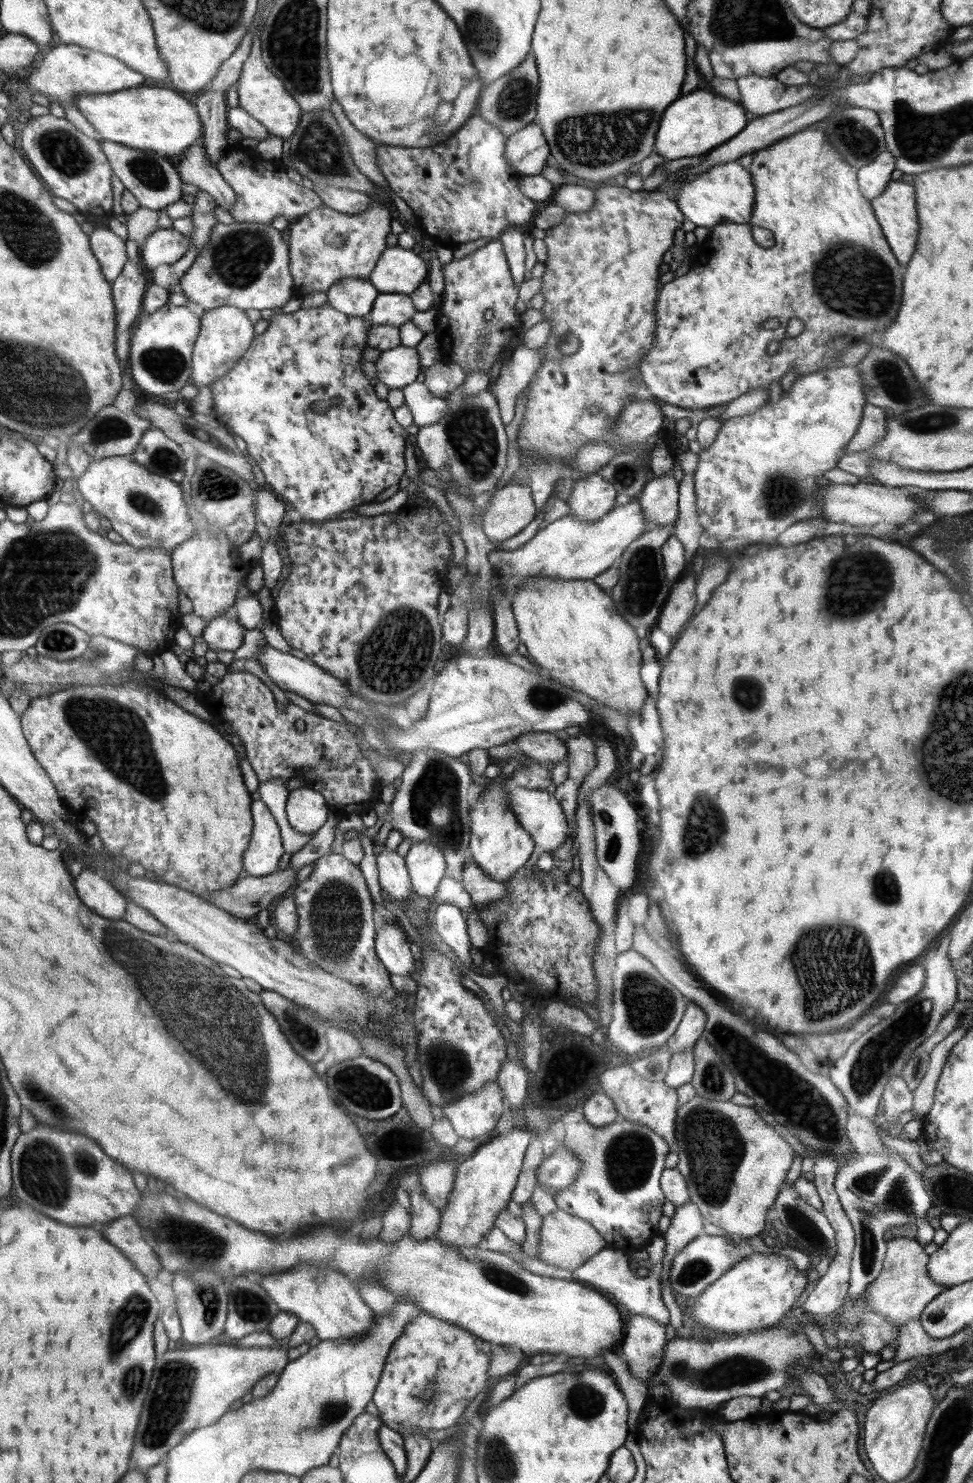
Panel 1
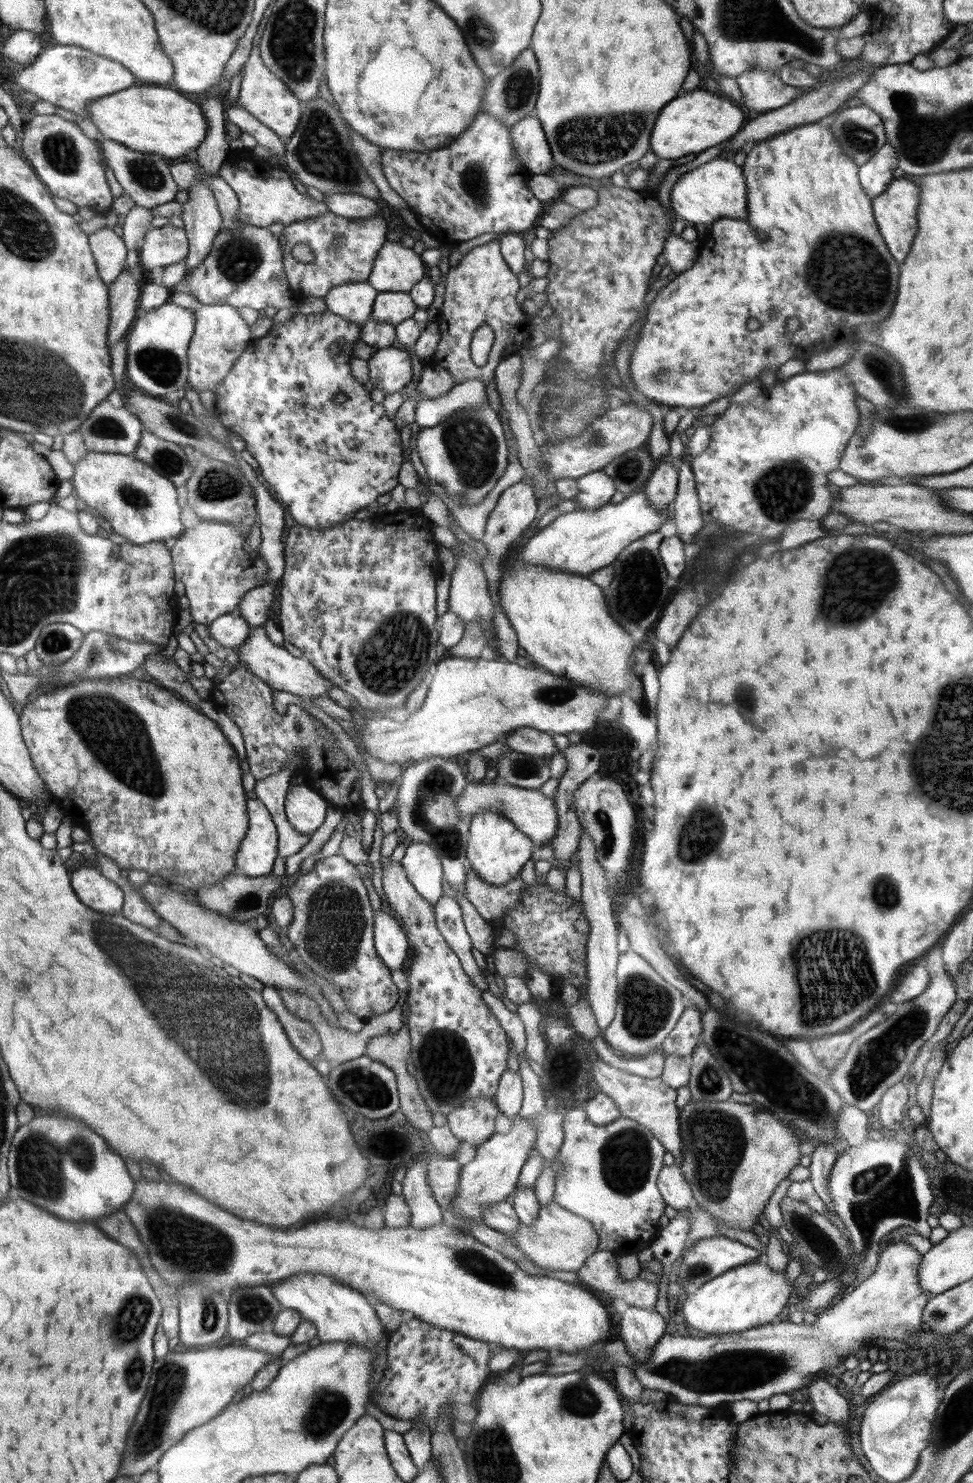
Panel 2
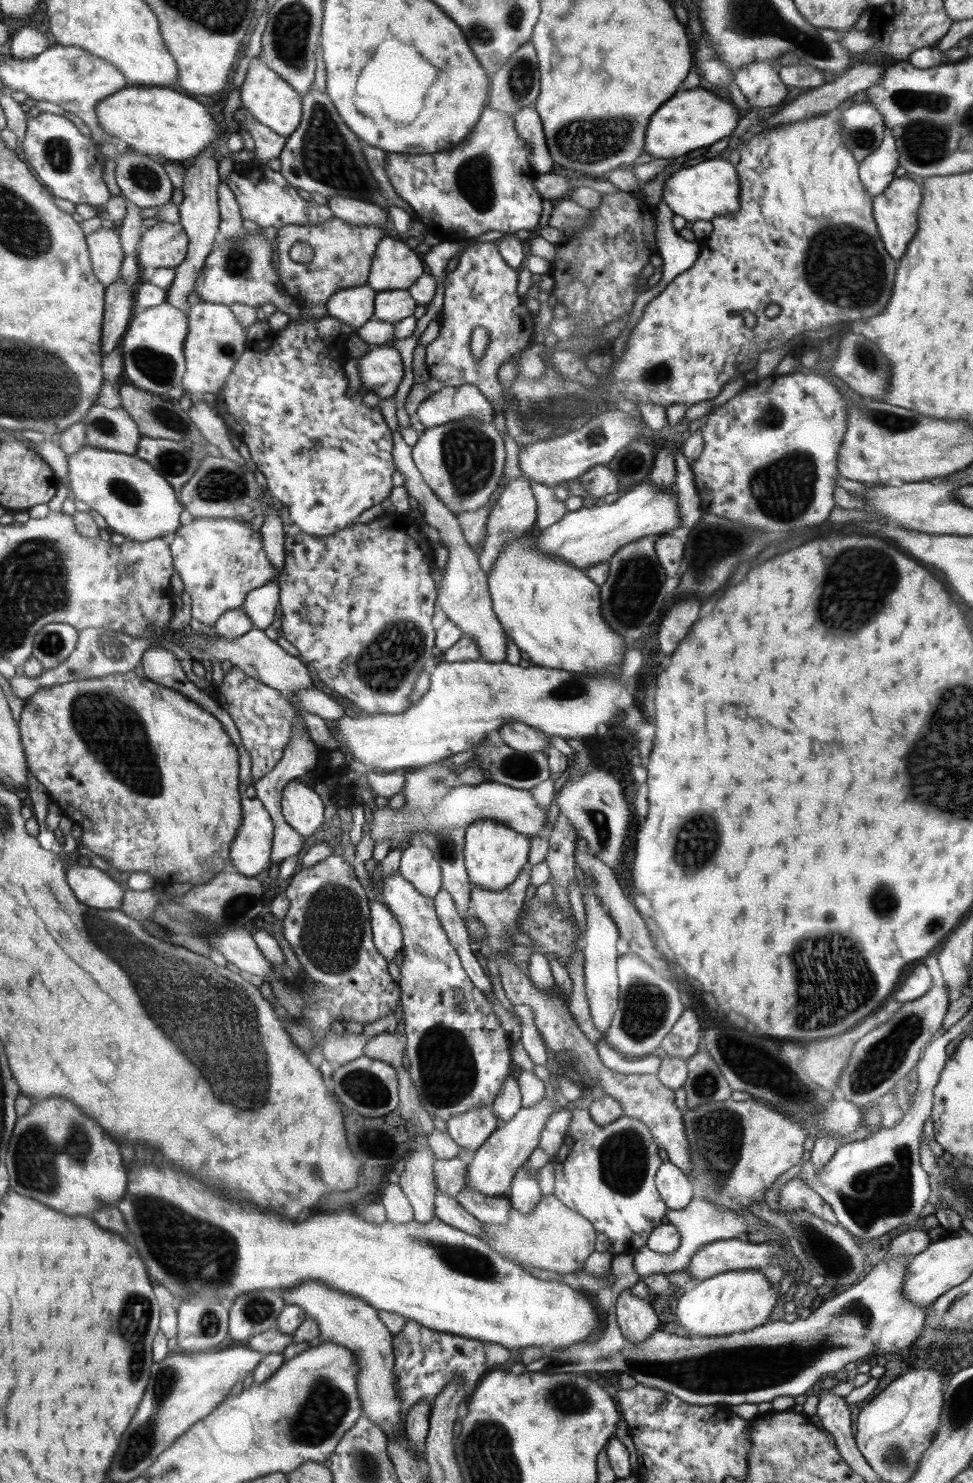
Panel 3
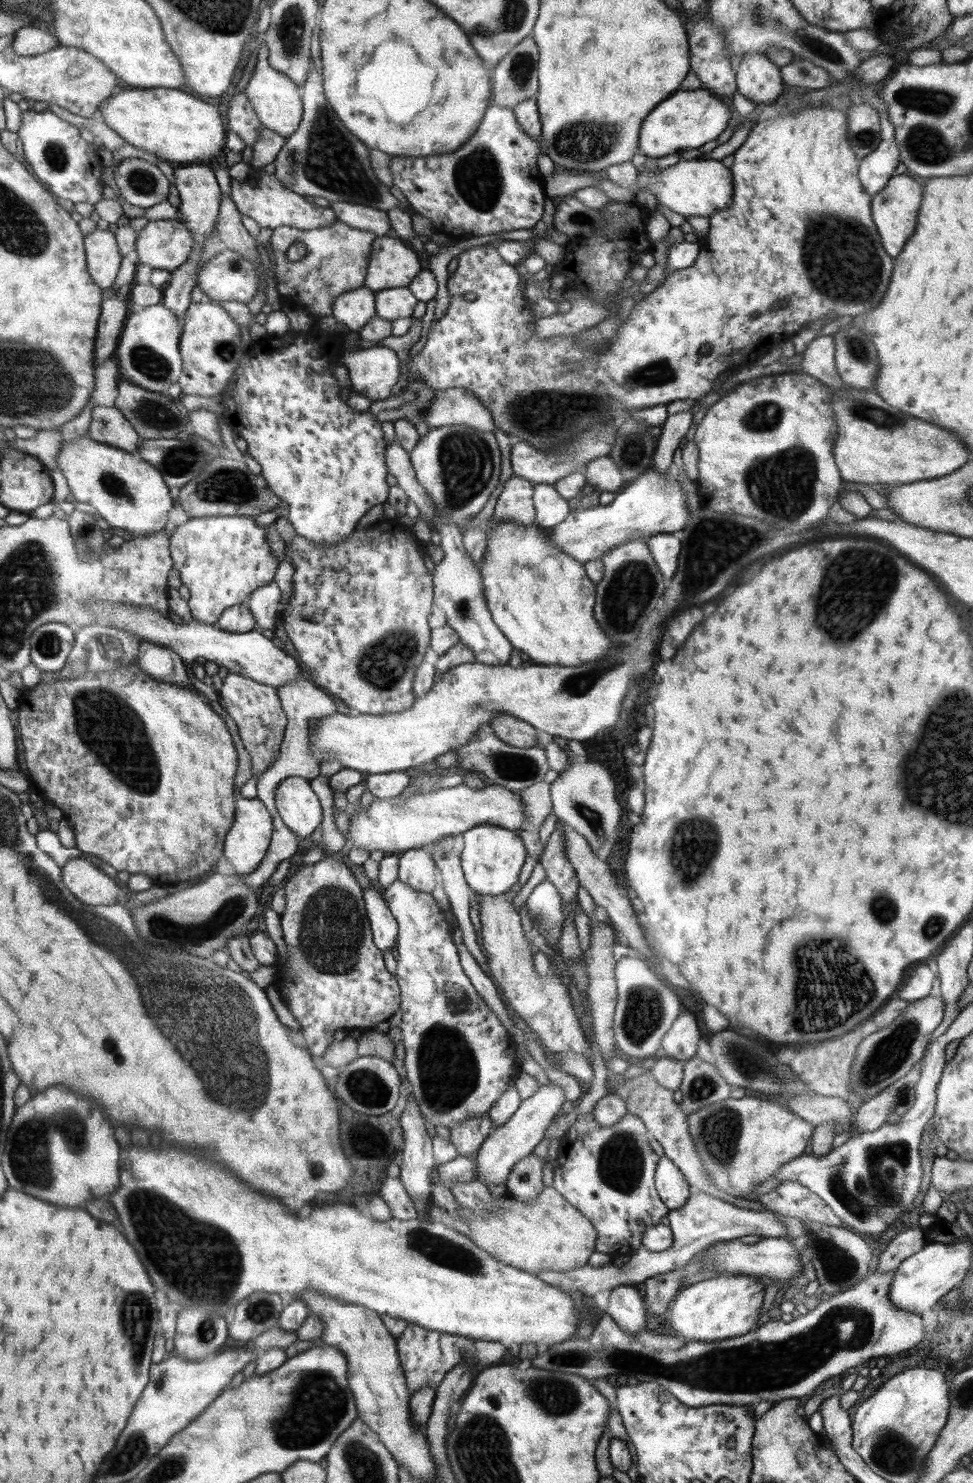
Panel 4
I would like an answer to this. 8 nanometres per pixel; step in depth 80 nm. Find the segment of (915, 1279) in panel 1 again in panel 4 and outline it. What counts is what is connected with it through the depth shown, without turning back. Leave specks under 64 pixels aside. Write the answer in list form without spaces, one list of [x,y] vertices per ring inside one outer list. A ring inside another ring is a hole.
[[[894,1272],[870,1274],[860,1280],[854,1288],[832,1295],[826,1302],[820,1302],[805,1316],[796,1315],[790,1322],[768,1321],[757,1326],[744,1336],[716,1341],[684,1341],[674,1335],[652,1334],[642,1331],[630,1335],[622,1330],[614,1319],[604,1314],[596,1324],[592,1335],[586,1339],[576,1337],[556,1345],[550,1345],[546,1354],[534,1358],[534,1368],[550,1372],[577,1374],[594,1381],[608,1374],[627,1374],[640,1382],[654,1382],[666,1387],[679,1402],[688,1407],[706,1407],[714,1404],[755,1406],[760,1402],[772,1404],[780,1400],[799,1399],[819,1390],[830,1378],[845,1372],[847,1368],[859,1368],[873,1357],[898,1354],[916,1347],[923,1339],[925,1329],[918,1314],[902,1312],[892,1306],[888,1291],[894,1281]]]

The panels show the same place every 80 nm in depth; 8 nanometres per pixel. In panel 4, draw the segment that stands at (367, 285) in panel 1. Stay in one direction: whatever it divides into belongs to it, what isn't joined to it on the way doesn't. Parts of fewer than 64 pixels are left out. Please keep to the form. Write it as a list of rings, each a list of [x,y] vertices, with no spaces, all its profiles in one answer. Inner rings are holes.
[[[360,287],[336,297],[332,305],[332,317],[346,325],[350,331],[360,331],[374,316],[375,292]]]

